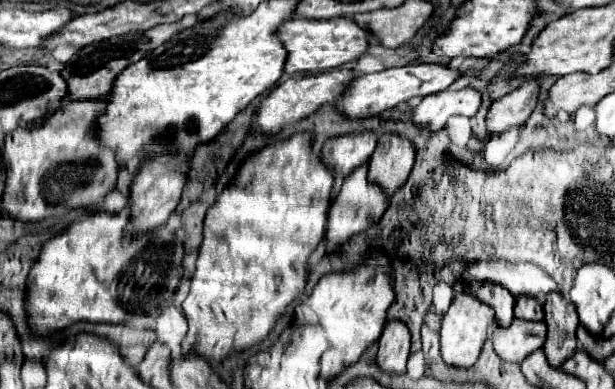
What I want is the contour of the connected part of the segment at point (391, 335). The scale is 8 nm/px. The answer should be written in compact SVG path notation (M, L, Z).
M392 319L386 323L382 337L378 341L378 365L384 371L392 373L404 373L406 371L406 359L410 353L410 329L406 323Z

